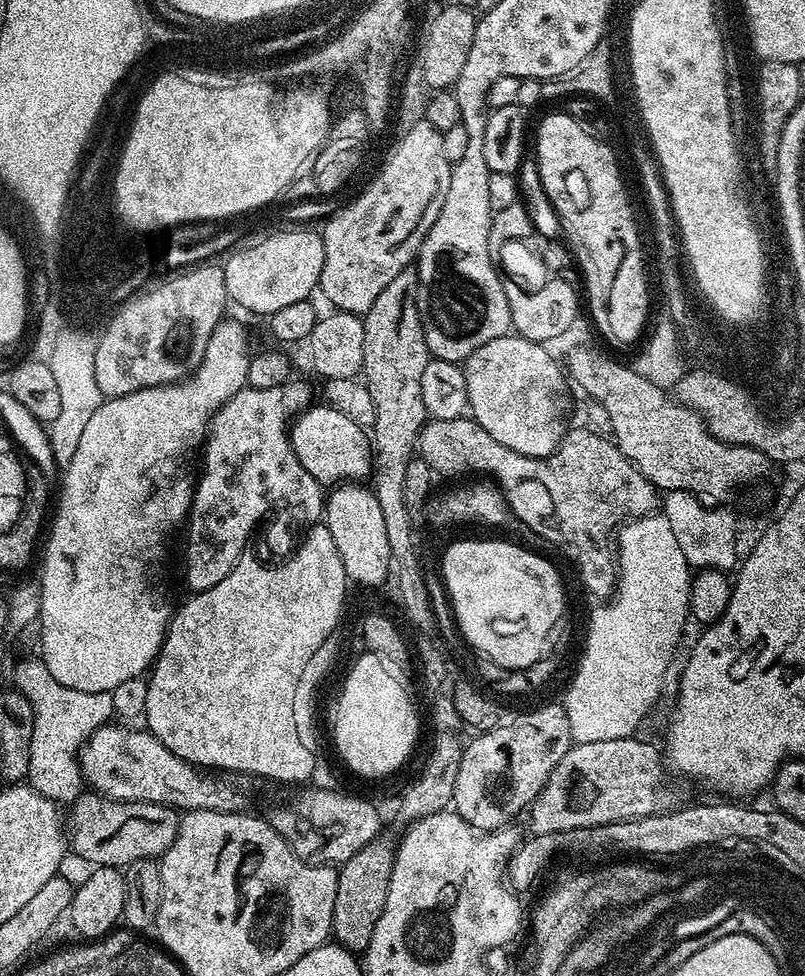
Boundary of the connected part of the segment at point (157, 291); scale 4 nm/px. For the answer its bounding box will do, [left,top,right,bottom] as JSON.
[94,262,230,397]

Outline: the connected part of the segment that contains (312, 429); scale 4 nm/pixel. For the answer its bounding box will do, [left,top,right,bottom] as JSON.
[290,406,374,486]

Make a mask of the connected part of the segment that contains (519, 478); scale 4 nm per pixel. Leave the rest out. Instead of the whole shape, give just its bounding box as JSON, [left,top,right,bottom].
[418,415,658,598]

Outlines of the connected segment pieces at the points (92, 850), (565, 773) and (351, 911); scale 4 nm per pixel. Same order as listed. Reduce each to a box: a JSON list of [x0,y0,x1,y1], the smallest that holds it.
[[70,790,182,868],[530,738,673,836],[331,839,397,954]]

